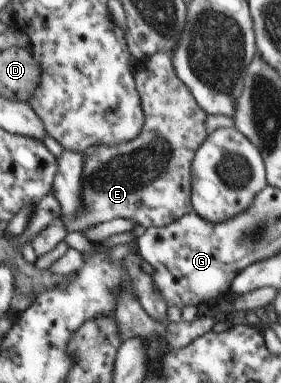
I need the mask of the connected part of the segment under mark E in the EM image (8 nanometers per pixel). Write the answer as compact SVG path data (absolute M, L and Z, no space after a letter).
M159 52L149 59L142 58L135 64L135 84L142 98L143 114L146 116L145 125L139 136L129 142L121 142L114 146L98 145L85 150L83 162L83 206L85 210L79 216L62 216L65 230L68 233L81 232L89 226L97 226L117 218L131 218L133 222L150 227L163 227L178 221L185 214L194 212L191 204L191 162L197 148L203 144L207 136L206 120L208 115L197 104L190 88L178 78L171 63L171 56Z

